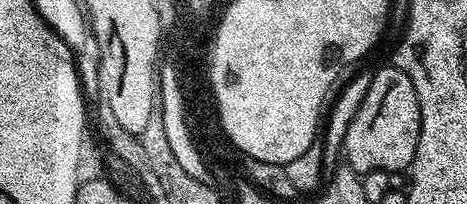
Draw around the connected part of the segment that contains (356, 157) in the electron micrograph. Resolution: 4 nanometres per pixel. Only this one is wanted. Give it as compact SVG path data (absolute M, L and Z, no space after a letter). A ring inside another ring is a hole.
M383 67L372 77L359 108L347 123L347 132L343 135L346 166L352 167L361 177L371 171L406 172L415 159L420 133L421 105L413 81L409 81L399 67Z

